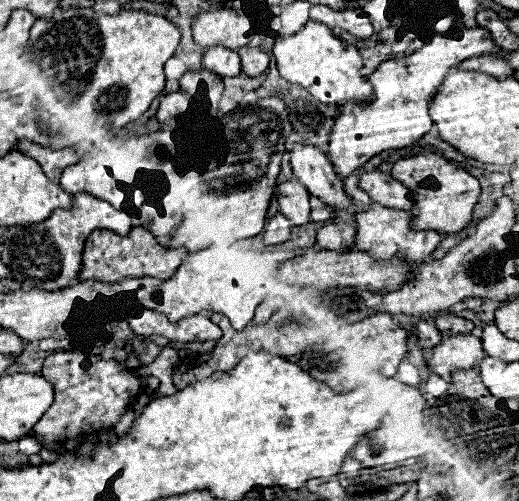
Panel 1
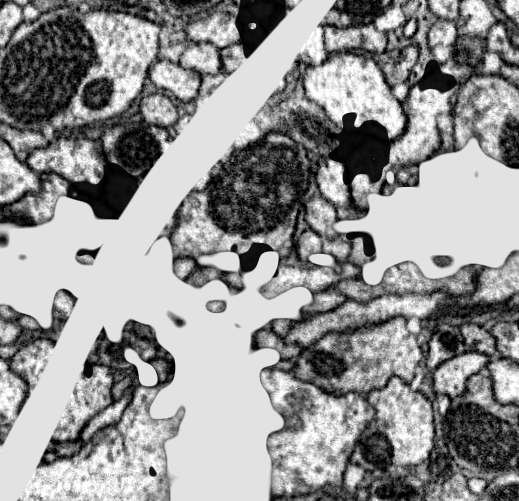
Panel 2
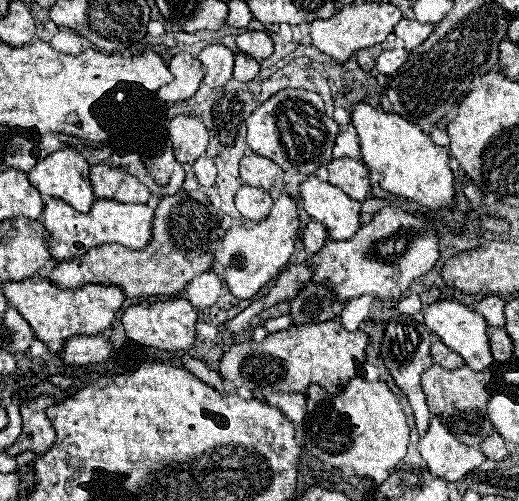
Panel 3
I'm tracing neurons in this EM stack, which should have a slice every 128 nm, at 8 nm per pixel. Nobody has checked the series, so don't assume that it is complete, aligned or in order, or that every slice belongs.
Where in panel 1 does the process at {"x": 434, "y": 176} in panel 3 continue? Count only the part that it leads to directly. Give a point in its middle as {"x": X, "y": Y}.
{"x": 314, "y": 57}

